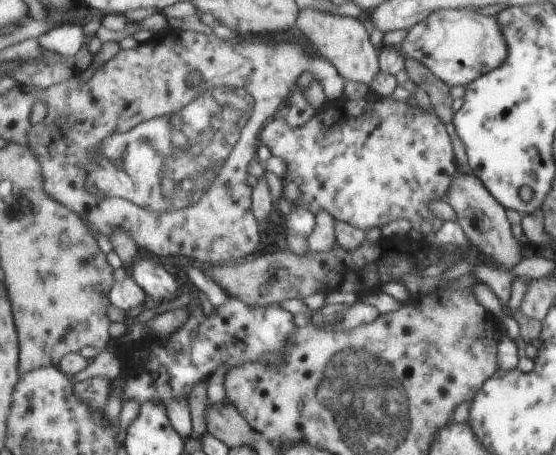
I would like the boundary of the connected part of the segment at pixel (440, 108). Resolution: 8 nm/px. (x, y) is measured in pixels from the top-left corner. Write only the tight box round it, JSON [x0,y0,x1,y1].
[404,57,453,124]

